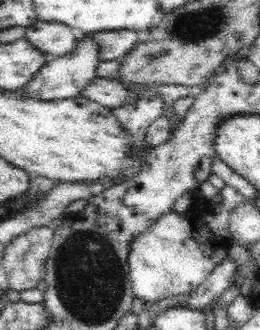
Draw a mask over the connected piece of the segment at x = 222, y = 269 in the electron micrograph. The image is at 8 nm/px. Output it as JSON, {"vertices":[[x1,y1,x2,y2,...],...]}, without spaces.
{"vertices":[[224,258,199,285,196,285,196,288,193,288,187,294,187,299,181,306,178,303,177,307,202,311,206,305,211,304,216,298,222,296,231,283,234,269,233,260]]}

